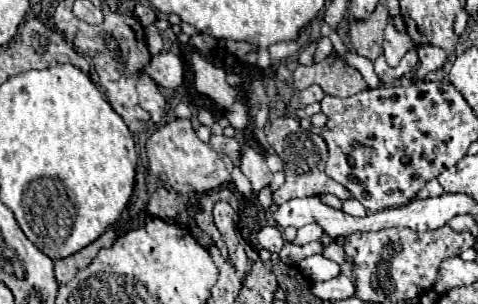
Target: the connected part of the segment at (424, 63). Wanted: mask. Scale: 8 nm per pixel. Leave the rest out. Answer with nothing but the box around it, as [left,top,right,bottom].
[411,45,447,81]

